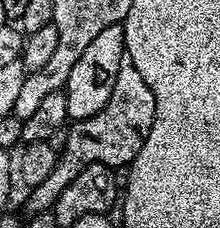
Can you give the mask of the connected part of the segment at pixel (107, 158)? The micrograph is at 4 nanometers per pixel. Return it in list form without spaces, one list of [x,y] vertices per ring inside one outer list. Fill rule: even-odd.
[[[125,61],[118,69],[118,81],[114,81],[110,101],[106,101],[104,108],[94,113],[94,117],[75,120],[67,128],[68,140],[65,141],[64,148],[59,148],[54,173],[50,173],[42,185],[27,192],[29,212],[52,211],[58,197],[62,197],[62,189],[74,181],[83,167],[101,163],[113,169],[127,168],[134,157],[138,157],[150,133],[150,125],[154,125],[154,93],[150,93],[150,85],[142,81],[142,73],[138,73],[138,69]]]

